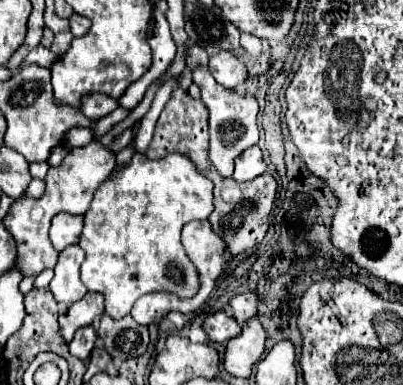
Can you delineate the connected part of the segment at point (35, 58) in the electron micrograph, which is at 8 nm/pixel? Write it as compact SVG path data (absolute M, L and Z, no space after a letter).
M41 44L37 46L37 48L33 48L29 54L27 54L27 58L21 62L21 66L17 68L17 70L21 70L23 66L29 66L29 64L37 64L37 66L43 66L43 68L49 68L53 62L55 62L57 58L51 54L51 50L47 50L47 48L43 48Z

